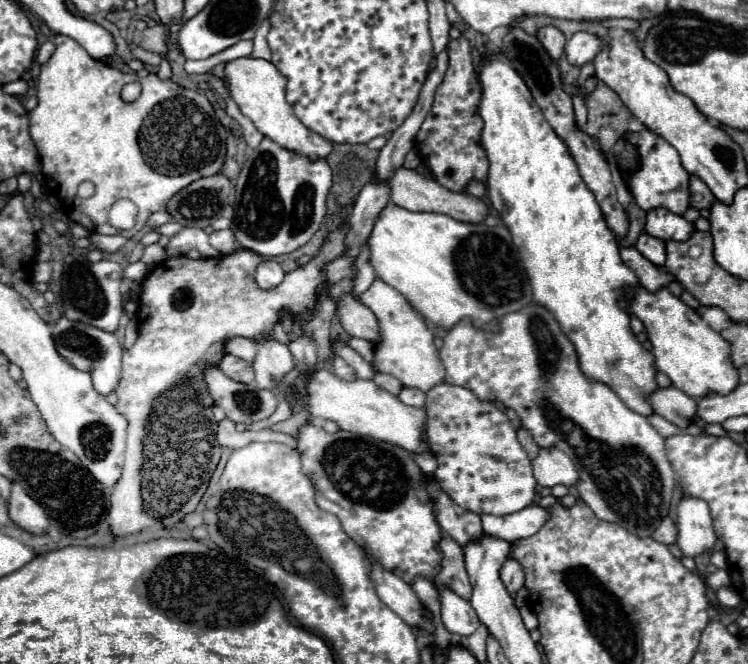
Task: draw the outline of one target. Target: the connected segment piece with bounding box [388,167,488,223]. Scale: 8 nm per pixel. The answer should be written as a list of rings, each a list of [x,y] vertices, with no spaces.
[[[406,167],[396,169],[392,179],[388,179],[388,187],[390,187],[390,201],[394,205],[400,205],[400,207],[408,209],[408,211],[442,213],[442,215],[448,215],[448,217],[452,217],[456,221],[464,221],[464,223],[480,223],[488,215],[488,207],[486,207],[486,203],[482,199],[472,197],[468,193],[448,191],[436,179],[424,177],[416,169],[406,169]]]

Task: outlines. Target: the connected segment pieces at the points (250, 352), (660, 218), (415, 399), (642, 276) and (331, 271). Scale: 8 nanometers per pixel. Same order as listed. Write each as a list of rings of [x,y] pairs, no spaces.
[[[246,337],[228,339],[228,341],[224,343],[224,349],[226,349],[226,353],[230,353],[230,355],[234,355],[234,357],[240,357],[240,359],[244,359],[244,361],[252,361],[254,355],[256,355],[256,351],[258,351],[256,343],[254,343],[252,339],[246,339]]]
[[[652,209],[646,213],[646,225],[644,231],[652,237],[658,237],[662,241],[686,241],[690,233],[694,231],[694,225],[688,223],[682,215],[670,213],[668,209]]]
[[[404,387],[404,389],[400,391],[398,399],[400,399],[404,405],[410,405],[410,407],[424,407],[426,395],[424,395],[422,391],[418,391],[418,389],[406,389],[406,387]]]
[[[622,247],[620,249],[622,261],[636,273],[640,285],[648,291],[658,291],[660,287],[666,287],[674,277],[652,265],[648,259],[644,259],[636,247]]]
[[[336,257],[336,259],[332,259],[332,261],[326,263],[324,273],[326,273],[328,283],[332,285],[332,283],[340,281],[342,277],[356,277],[356,267],[352,265],[352,259],[348,259],[348,257]]]

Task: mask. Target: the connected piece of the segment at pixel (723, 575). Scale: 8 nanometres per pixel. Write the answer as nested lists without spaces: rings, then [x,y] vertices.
[[[718,569],[716,573],[708,575],[706,583],[708,583],[712,589],[718,589],[718,587],[722,587],[722,585],[730,585],[730,575],[728,575],[726,569]]]

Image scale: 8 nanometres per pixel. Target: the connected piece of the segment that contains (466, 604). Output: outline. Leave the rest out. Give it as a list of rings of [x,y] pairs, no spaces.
[[[440,587],[440,603],[442,603],[442,621],[446,629],[454,635],[470,635],[480,625],[476,611],[470,601],[458,597],[452,589]]]

